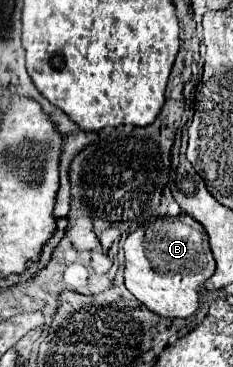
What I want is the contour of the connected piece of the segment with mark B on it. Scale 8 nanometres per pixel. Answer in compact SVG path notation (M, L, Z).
M180 214L176 218L164 218L150 226L142 226L134 230L126 242L124 242L124 254L126 254L126 270L124 270L124 284L134 294L134 298L150 308L152 312L164 316L164 318L188 318L198 310L198 298L202 284L214 274L216 262L212 258L208 236L202 224L198 224L188 214Z

